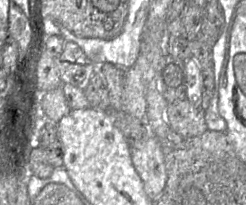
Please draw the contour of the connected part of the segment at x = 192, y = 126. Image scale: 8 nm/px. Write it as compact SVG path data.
M187 99L169 103L166 118L170 128L184 139L199 136L208 129L203 111Z

